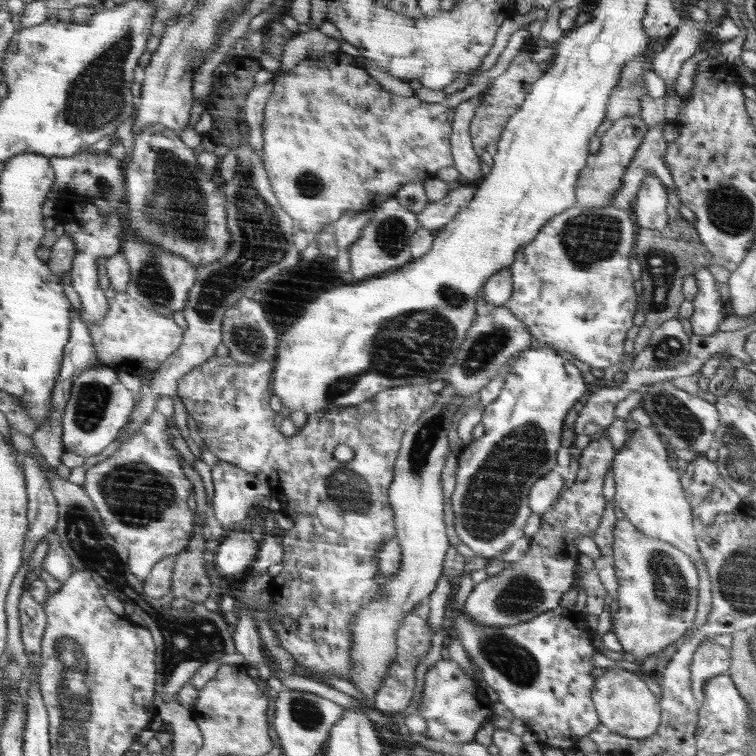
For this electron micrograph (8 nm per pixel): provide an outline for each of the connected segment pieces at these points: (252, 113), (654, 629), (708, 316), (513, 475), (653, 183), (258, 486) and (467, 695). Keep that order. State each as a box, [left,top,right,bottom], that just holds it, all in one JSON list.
[[241,84,273,160],[611,517,700,664],[689,267,722,336],[451,344,588,559],[633,169,668,230],[211,460,271,534],[419,658,492,743]]

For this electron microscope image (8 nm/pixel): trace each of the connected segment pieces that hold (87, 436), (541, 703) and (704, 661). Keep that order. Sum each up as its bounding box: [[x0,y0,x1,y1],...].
[[61,365,132,458],[450,606,601,752],[692,642,732,706]]

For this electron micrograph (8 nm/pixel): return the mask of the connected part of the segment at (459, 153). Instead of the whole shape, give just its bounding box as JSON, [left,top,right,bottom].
[450,94,484,184]

